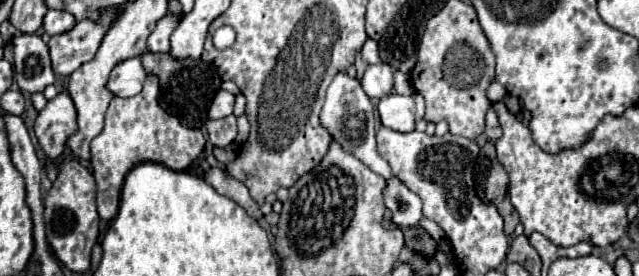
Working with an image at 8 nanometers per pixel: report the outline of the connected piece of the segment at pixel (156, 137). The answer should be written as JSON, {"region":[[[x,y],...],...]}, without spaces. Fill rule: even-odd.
{"region":[[[149,74],[145,78],[143,90],[137,96],[133,96],[129,100],[111,100],[109,112],[105,114],[105,128],[91,142],[91,170],[93,170],[95,182],[97,182],[97,212],[99,212],[99,218],[103,222],[109,222],[117,214],[121,186],[123,186],[123,180],[125,180],[127,172],[133,166],[137,166],[141,162],[157,162],[157,164],[163,164],[171,170],[185,170],[201,154],[203,146],[205,146],[205,136],[203,136],[201,130],[193,130],[193,128],[183,126],[179,122],[179,118],[175,118],[173,114],[167,114],[161,108],[161,104],[159,104],[159,78],[155,78],[155,74]]]}

